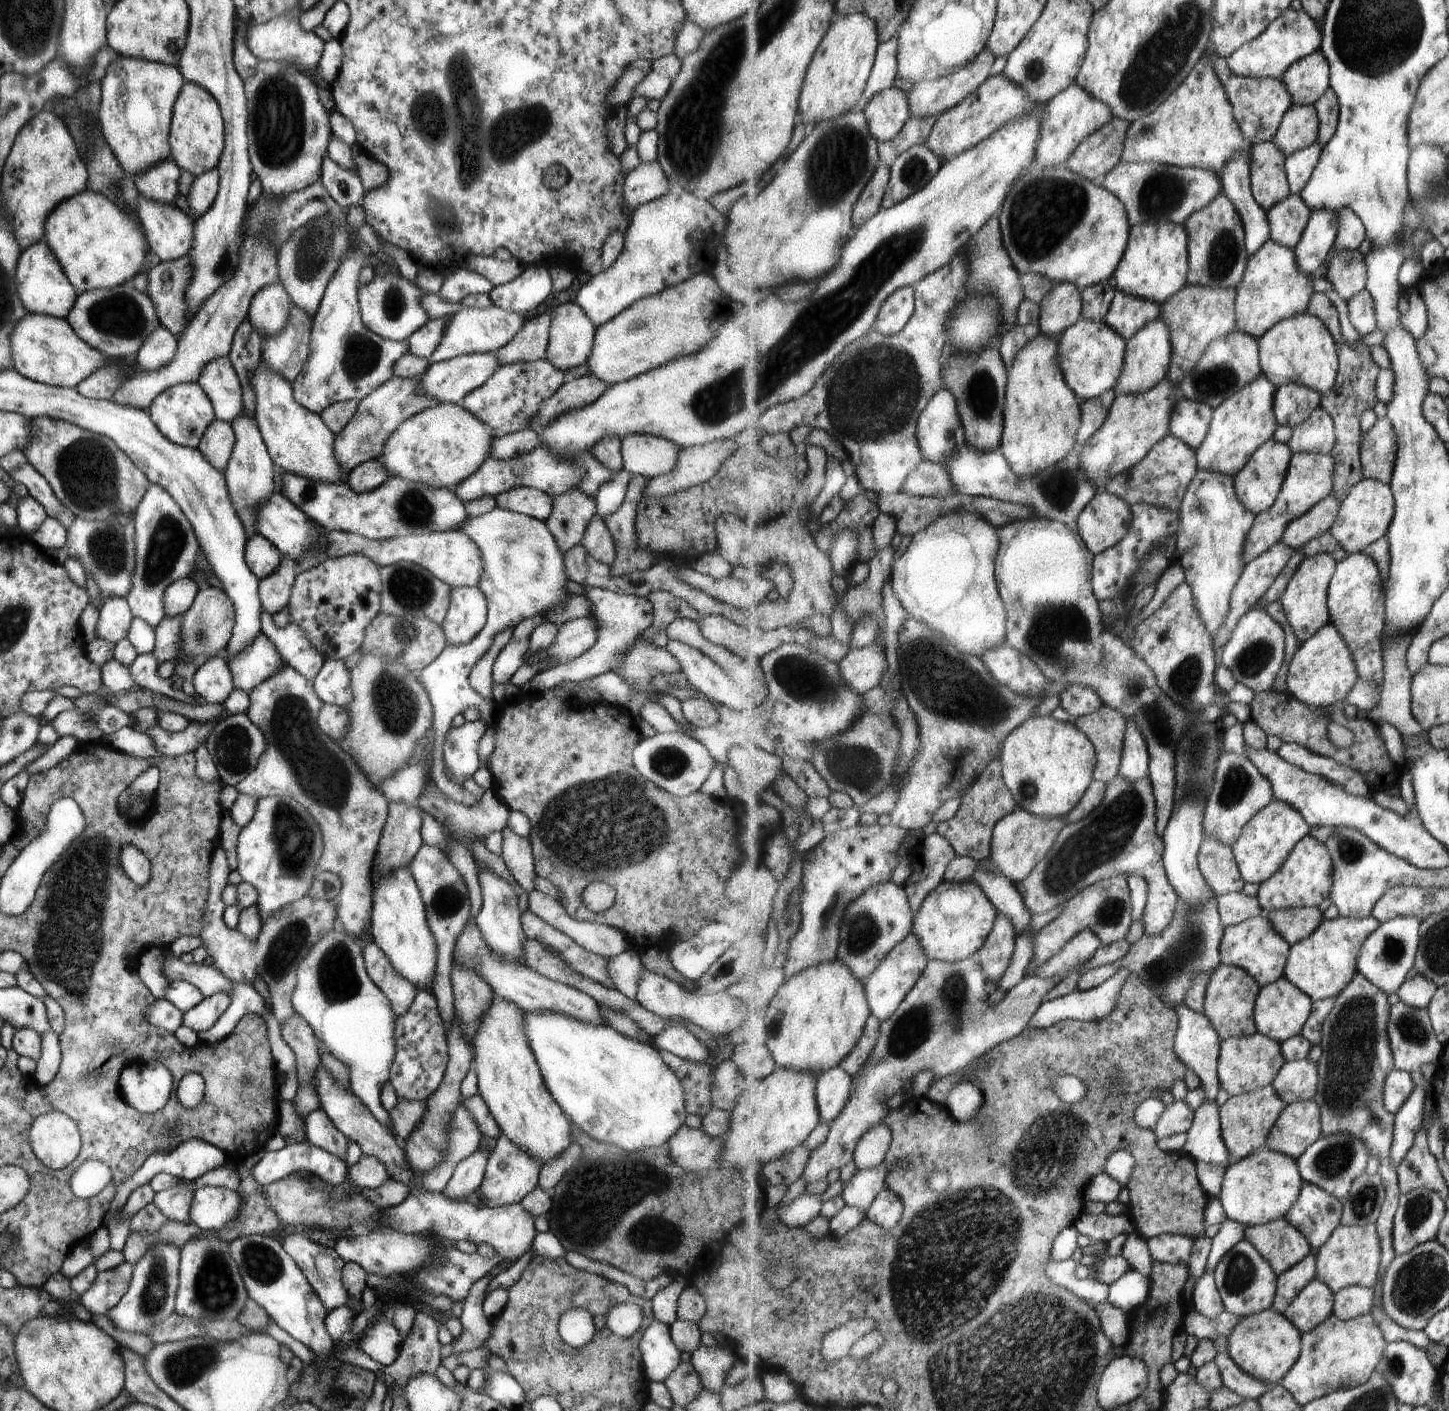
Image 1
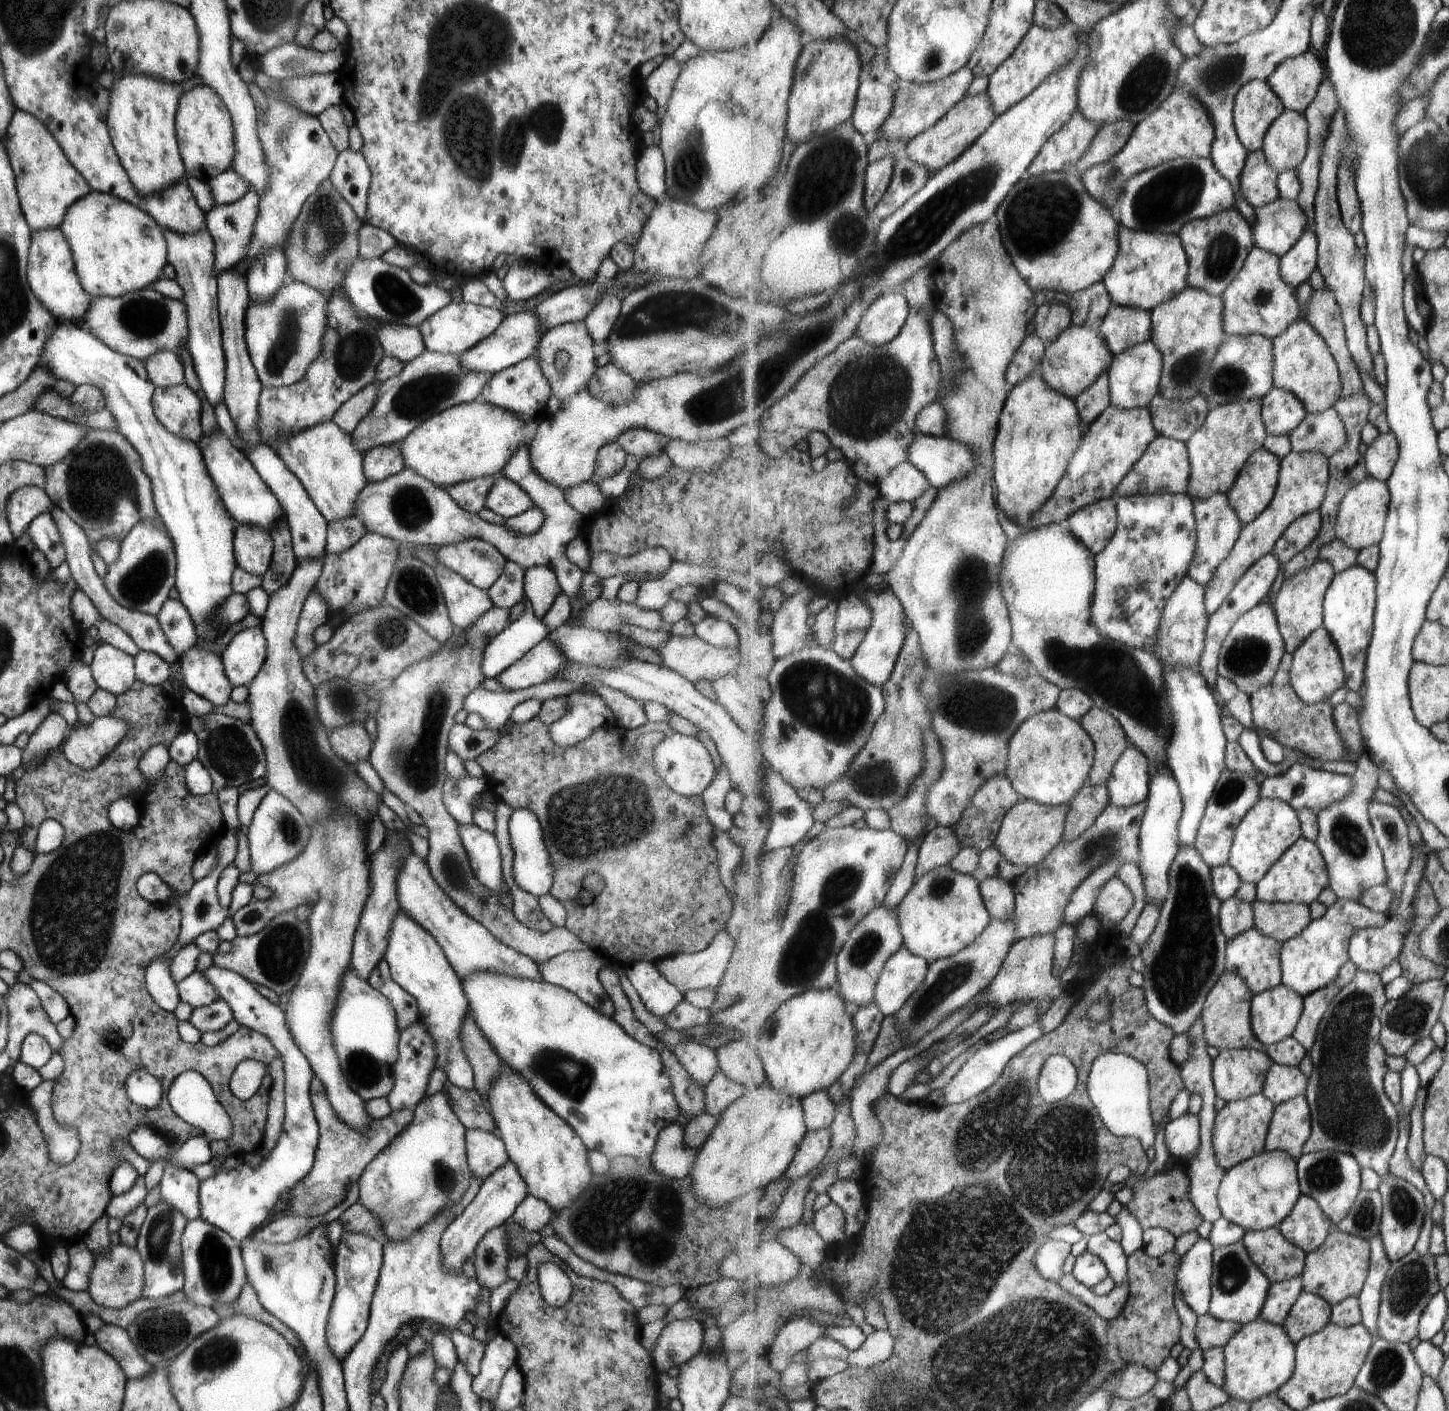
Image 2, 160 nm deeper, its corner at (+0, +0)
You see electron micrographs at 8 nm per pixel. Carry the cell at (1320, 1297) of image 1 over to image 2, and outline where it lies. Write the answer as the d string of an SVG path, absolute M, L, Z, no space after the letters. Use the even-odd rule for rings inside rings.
M1303 1291L1293 1306L1283 1328L1294 1343L1309 1335L1320 1333L1331 1323L1332 1304L1321 1295Z

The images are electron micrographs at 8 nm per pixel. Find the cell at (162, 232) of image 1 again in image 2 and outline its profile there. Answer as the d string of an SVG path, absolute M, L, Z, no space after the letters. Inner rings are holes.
M161 229L166 240L166 261L174 268L174 281L183 293L188 337L186 347L192 367L205 398L212 408L222 400L225 382L225 363L221 346L221 329L218 317L216 273L213 269L213 241L207 230L193 234L171 233Z

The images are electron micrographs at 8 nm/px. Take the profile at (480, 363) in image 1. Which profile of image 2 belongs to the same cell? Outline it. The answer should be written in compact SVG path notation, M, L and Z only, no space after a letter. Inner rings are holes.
M531 311L516 312L504 315L501 322L485 338L477 341L471 348L463 351L458 357L464 369L472 371L489 371L491 374L511 366L525 357L534 355L537 343L544 334L538 327L538 320Z

